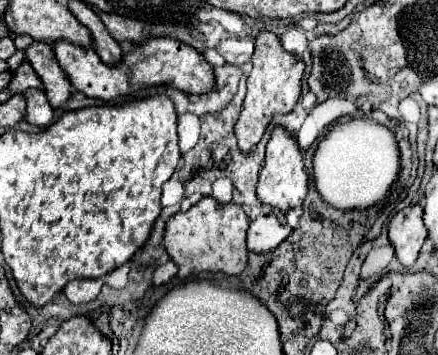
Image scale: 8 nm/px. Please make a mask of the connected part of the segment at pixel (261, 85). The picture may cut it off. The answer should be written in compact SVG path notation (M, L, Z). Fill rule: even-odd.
M262 30L256 38L252 64L254 68L248 76L248 92L244 98L244 106L234 126L234 132L238 136L238 146L244 154L252 152L252 148L260 142L260 138L264 136L268 124L276 114L288 114L294 110L296 102L302 96L302 74L304 74L304 62L298 56L288 54L282 48L278 36L268 30Z

